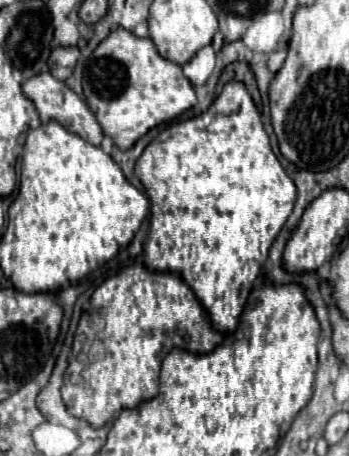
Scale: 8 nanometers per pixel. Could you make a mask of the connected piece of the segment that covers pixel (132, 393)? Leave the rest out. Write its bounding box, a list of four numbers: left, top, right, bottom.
[63,264,223,428]

